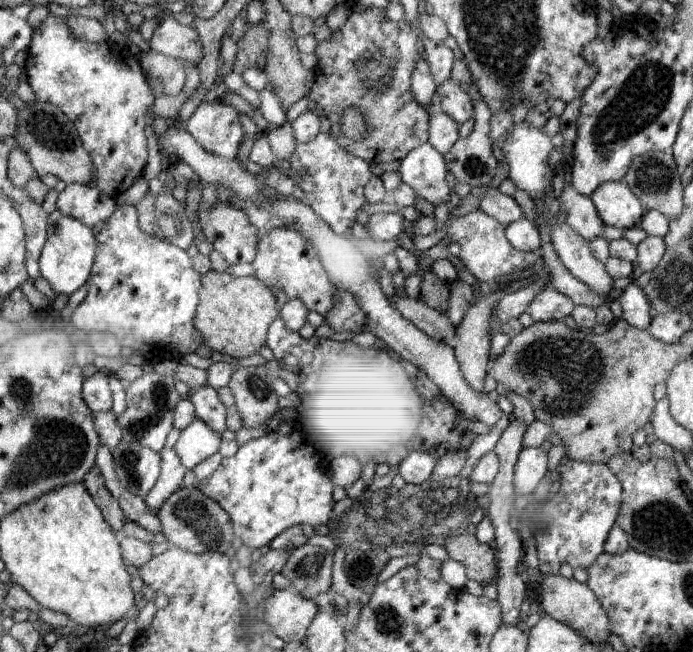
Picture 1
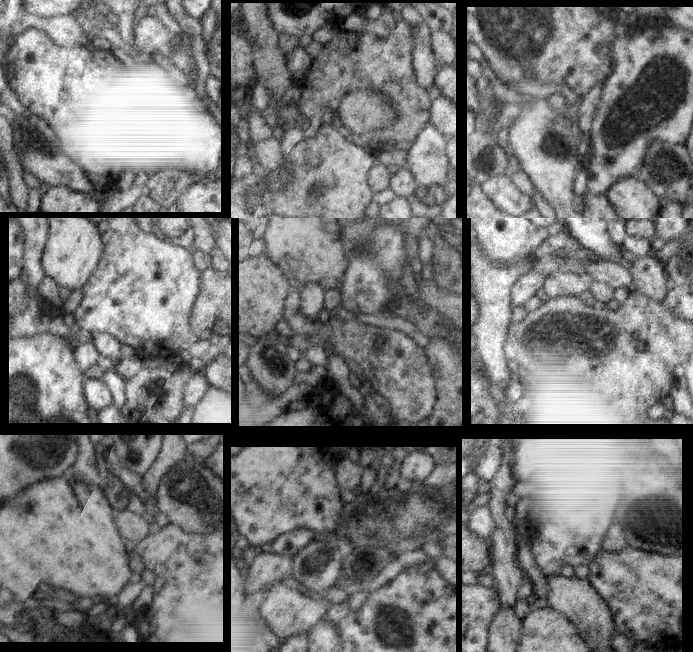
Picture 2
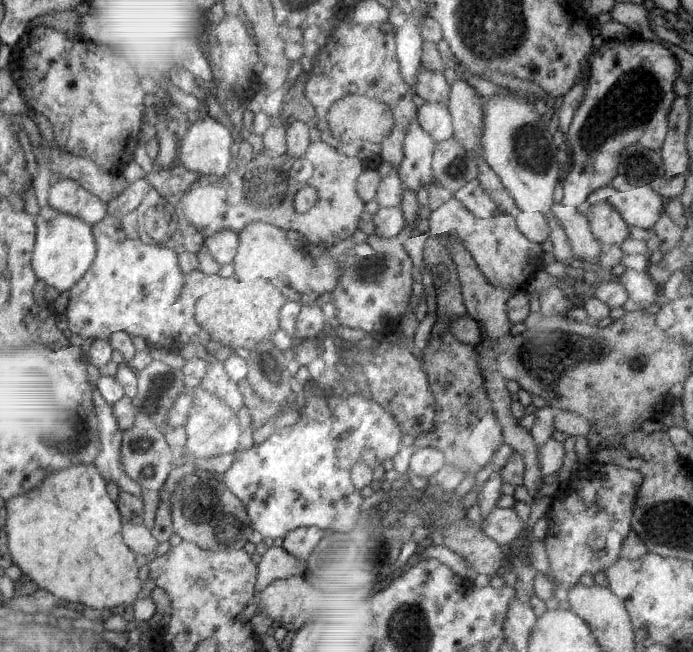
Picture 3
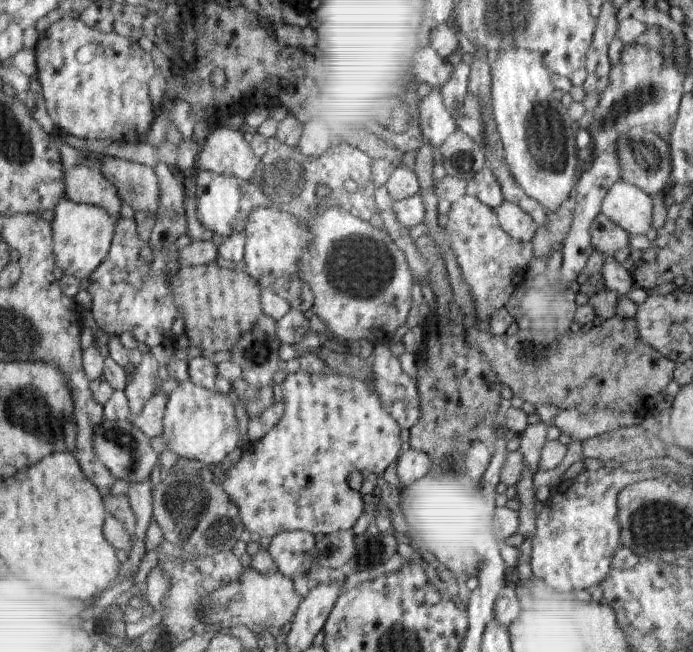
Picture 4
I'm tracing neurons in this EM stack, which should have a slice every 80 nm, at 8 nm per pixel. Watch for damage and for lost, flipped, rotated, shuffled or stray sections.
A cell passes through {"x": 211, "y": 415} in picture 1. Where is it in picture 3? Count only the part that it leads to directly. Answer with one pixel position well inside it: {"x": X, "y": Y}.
{"x": 217, "y": 382}

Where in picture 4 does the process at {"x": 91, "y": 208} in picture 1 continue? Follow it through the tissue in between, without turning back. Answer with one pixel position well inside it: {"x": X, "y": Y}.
{"x": 85, "y": 185}

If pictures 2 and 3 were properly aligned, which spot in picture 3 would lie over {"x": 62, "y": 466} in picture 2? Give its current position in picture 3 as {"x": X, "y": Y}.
{"x": 90, "y": 461}

